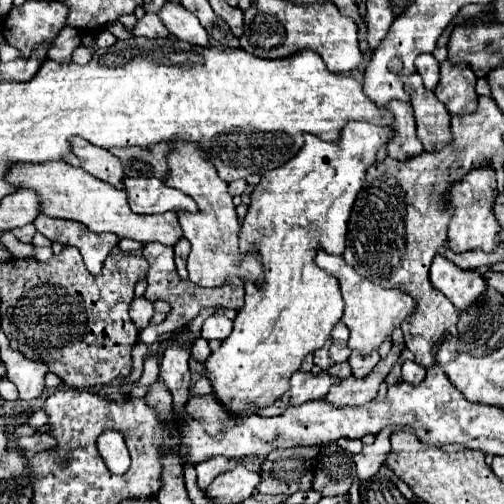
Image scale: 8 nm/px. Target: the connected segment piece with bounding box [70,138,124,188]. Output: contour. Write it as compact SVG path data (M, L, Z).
M72 138L72 152L80 158L82 168L86 172L90 172L94 178L112 184L114 188L122 188L124 186L124 168L122 162L110 154L108 150L94 146L90 142L86 142L84 138Z

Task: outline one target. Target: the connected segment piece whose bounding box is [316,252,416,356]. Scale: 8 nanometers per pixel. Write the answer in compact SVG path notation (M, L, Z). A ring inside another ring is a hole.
M318 252L316 256L316 264L322 266L324 270L328 270L332 276L338 278L340 288L342 288L342 298L346 302L344 314L342 314L342 322L350 328L350 340L348 346L352 350L358 350L360 354L370 354L374 350L380 348L380 344L392 336L392 332L396 328L402 326L402 322L414 312L414 298L402 290L388 290L382 288L378 284L372 284L370 280L358 276L346 262L342 256L332 256L326 252Z

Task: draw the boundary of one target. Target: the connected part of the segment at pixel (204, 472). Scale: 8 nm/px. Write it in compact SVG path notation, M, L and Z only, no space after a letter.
M210 458L210 460L206 460L206 462L200 462L200 464L196 466L198 488L204 492L218 474L222 474L222 472L226 472L226 470L232 470L232 468L236 466L236 462L238 462L238 460L228 460L228 458Z

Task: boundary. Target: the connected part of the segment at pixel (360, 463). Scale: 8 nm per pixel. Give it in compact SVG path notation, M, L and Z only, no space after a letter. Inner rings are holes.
M386 426L384 430L380 430L380 432L376 434L376 440L374 440L372 444L364 446L362 452L354 456L360 482L370 480L370 478L378 472L378 468L384 464L384 458L386 458L388 450L390 450L390 434L392 434L394 430L398 430L398 428L396 428L396 426L394 426L394 428L392 428L392 426Z

